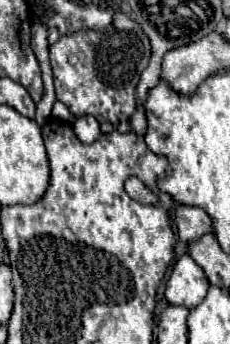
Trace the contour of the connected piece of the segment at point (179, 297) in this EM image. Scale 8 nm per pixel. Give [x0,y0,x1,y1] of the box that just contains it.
[164,254,210,308]

